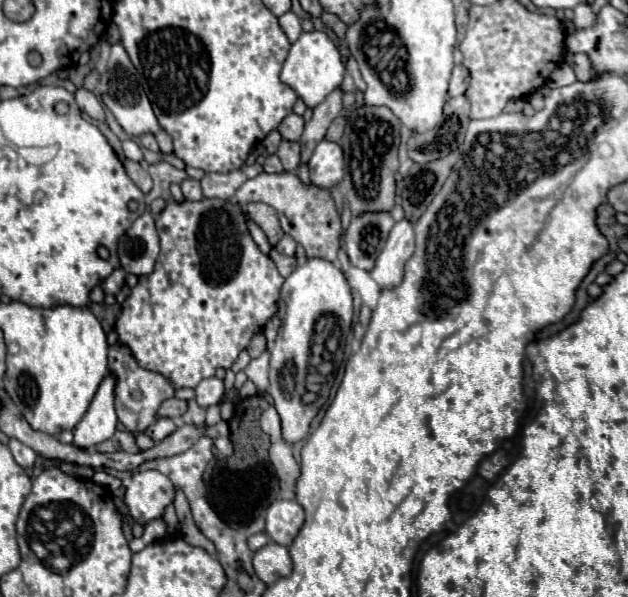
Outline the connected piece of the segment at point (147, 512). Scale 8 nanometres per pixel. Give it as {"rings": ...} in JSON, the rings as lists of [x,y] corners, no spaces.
{"rings":[[[136,471],[128,481],[124,499],[134,521],[138,521],[140,525],[146,525],[152,519],[160,519],[164,507],[174,501],[174,487],[172,487],[172,481],[160,471]]]}

